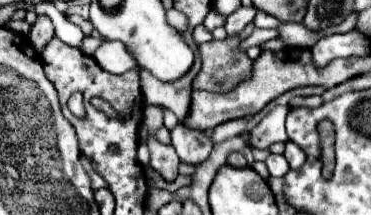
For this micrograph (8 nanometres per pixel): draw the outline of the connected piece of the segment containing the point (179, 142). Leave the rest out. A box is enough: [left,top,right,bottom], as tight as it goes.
[171,123,213,165]

